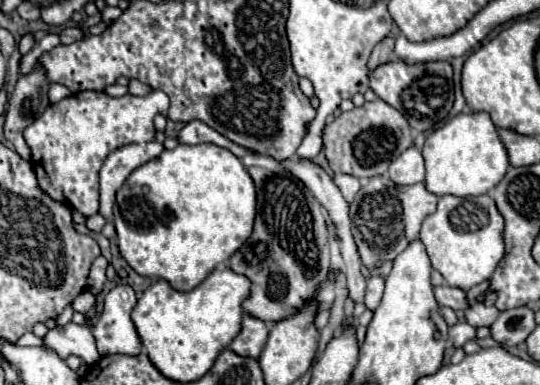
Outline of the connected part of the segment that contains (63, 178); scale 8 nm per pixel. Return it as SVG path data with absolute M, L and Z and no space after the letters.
M154 89L146 97L122 95L110 97L104 91L78 91L58 103L52 103L24 131L32 151L32 167L40 189L54 201L66 203L84 217L98 213L98 173L106 157L130 143L154 141L154 115L168 111L168 95Z

